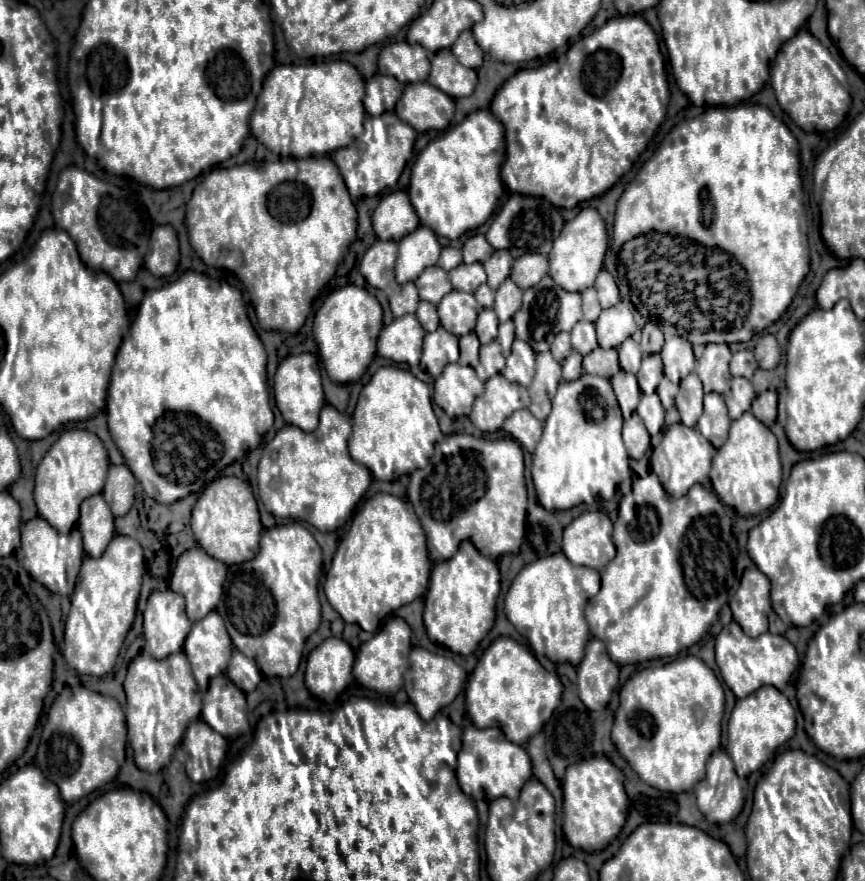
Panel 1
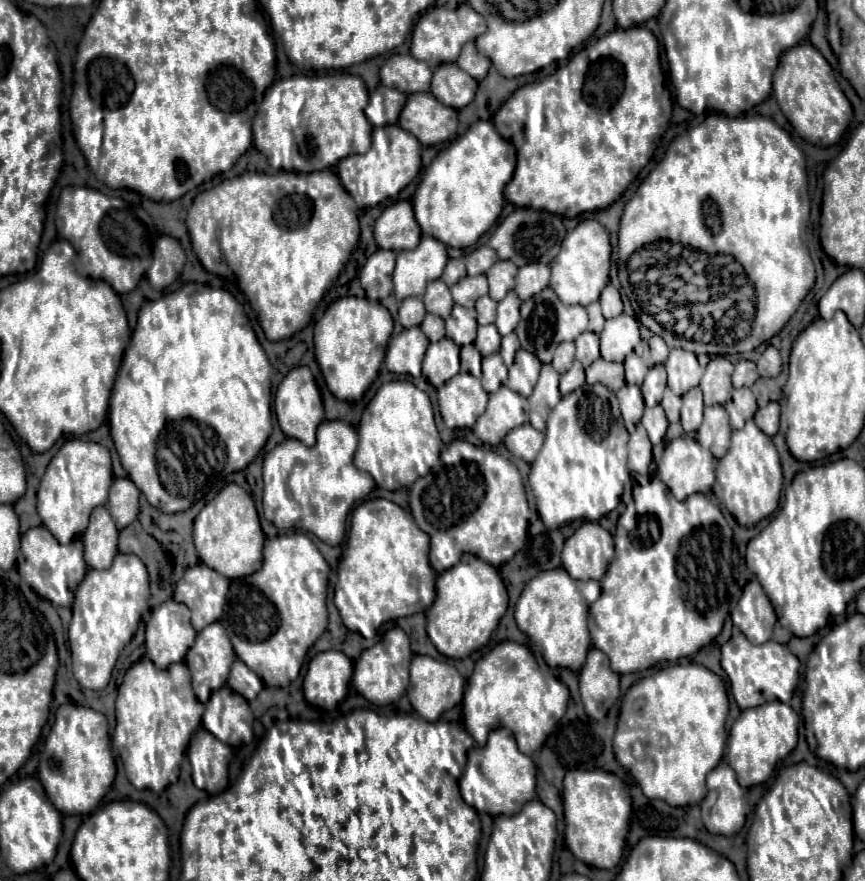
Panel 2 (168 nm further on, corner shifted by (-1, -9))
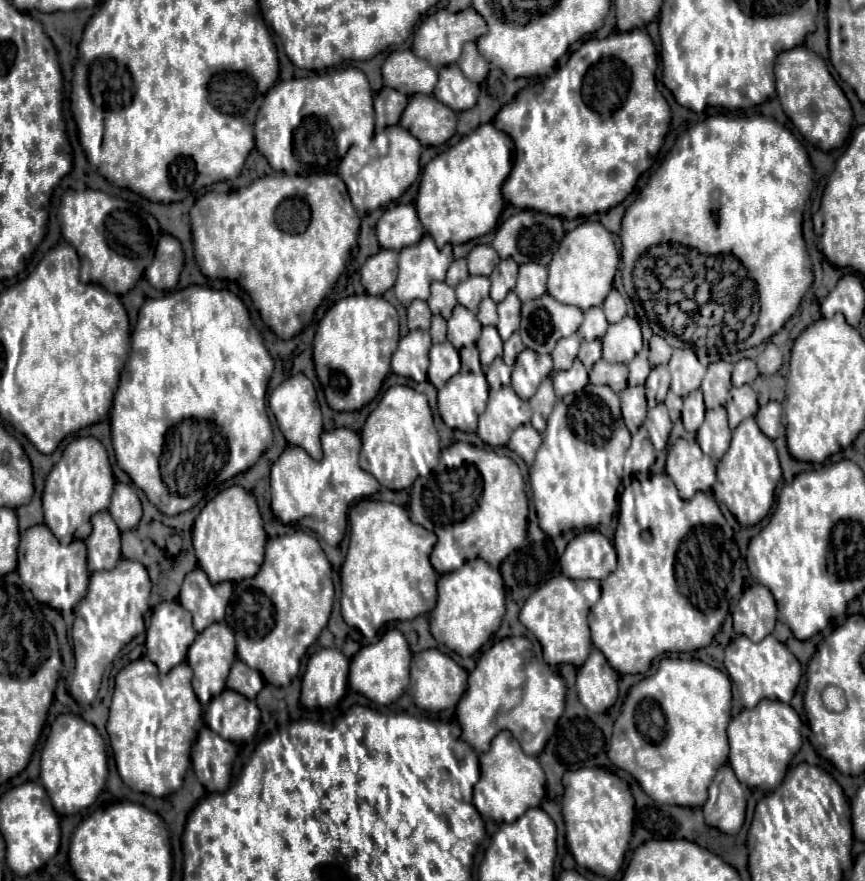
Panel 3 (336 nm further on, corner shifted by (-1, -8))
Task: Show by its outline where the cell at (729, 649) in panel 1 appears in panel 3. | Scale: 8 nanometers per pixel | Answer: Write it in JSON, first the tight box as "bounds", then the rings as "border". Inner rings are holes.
{"bounds":[725,634,801,708],"border":[[[769,634],[765,640],[759,642],[759,646],[755,642],[751,642],[747,636],[737,636],[729,642],[729,646],[725,648],[725,668],[729,672],[729,678],[731,682],[737,686],[739,694],[741,694],[741,704],[743,708],[755,708],[763,698],[769,698],[769,700],[779,700],[779,702],[789,702],[795,694],[795,688],[799,684],[799,678],[801,678],[801,664],[799,660],[795,658],[795,654],[785,646],[781,644],[773,634]]]}

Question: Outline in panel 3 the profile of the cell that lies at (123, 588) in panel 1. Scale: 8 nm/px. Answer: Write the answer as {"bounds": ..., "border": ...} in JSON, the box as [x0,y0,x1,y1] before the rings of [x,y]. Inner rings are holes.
{"bounds":[71,558,151,704],"border":[[[121,558],[109,572],[93,572],[85,598],[75,608],[75,622],[71,628],[73,652],[75,652],[75,676],[73,698],[81,704],[91,704],[101,686],[105,668],[113,662],[119,650],[131,642],[137,634],[145,632],[143,614],[149,608],[151,580],[145,566],[135,560]]]}

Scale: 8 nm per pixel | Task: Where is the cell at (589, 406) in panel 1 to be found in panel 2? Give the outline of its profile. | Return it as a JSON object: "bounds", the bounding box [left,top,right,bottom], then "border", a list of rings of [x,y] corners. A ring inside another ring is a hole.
{"bounds":[529,385,629,529],"border":[[[583,385],[581,389],[561,397],[559,405],[549,415],[545,443],[537,459],[531,463],[529,473],[529,487],[533,489],[539,517],[547,529],[559,529],[575,519],[599,521],[619,505],[623,485],[629,479],[627,439],[629,433],[621,421],[617,397],[611,389],[605,389],[605,385]]]}

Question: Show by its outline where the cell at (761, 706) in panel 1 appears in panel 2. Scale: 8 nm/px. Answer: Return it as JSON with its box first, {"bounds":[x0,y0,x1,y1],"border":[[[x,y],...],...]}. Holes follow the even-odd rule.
{"bounds":[725,701,799,787],"border":[[[769,701],[765,705],[741,711],[739,719],[729,731],[729,745],[725,757],[725,761],[737,773],[737,781],[741,787],[765,783],[773,775],[777,761],[787,757],[797,745],[797,721],[799,715],[781,701]]]}

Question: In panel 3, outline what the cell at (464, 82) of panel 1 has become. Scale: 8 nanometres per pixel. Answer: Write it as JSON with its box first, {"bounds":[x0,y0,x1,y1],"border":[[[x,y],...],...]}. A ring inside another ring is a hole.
{"bounds":[435,64,479,112],"border":[[[449,64],[439,70],[439,82],[435,86],[435,96],[445,106],[453,108],[455,112],[469,110],[475,106],[477,94],[479,94],[479,84],[467,80],[457,64]]]}

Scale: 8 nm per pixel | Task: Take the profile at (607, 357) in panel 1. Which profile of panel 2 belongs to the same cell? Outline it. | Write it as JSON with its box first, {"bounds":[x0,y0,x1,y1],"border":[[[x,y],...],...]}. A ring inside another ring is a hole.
{"bounds":[585,359,625,391],"border":[[[597,359],[593,365],[589,365],[585,369],[585,373],[587,373],[589,385],[601,383],[601,385],[609,387],[611,391],[617,391],[617,389],[621,389],[621,385],[625,385],[623,363],[607,363],[603,359]]]}

